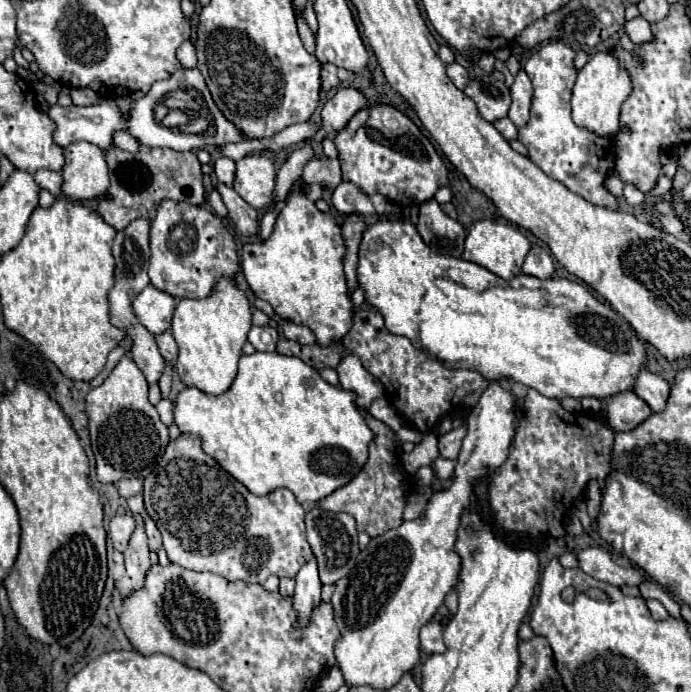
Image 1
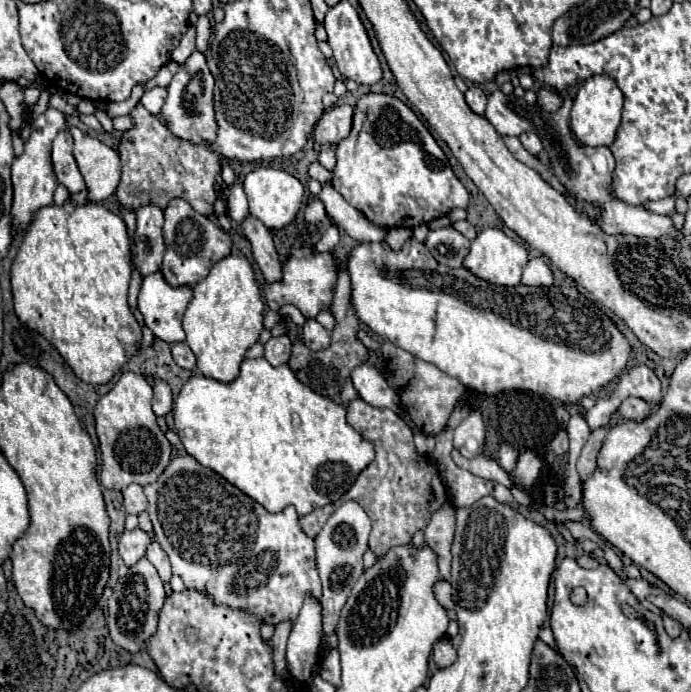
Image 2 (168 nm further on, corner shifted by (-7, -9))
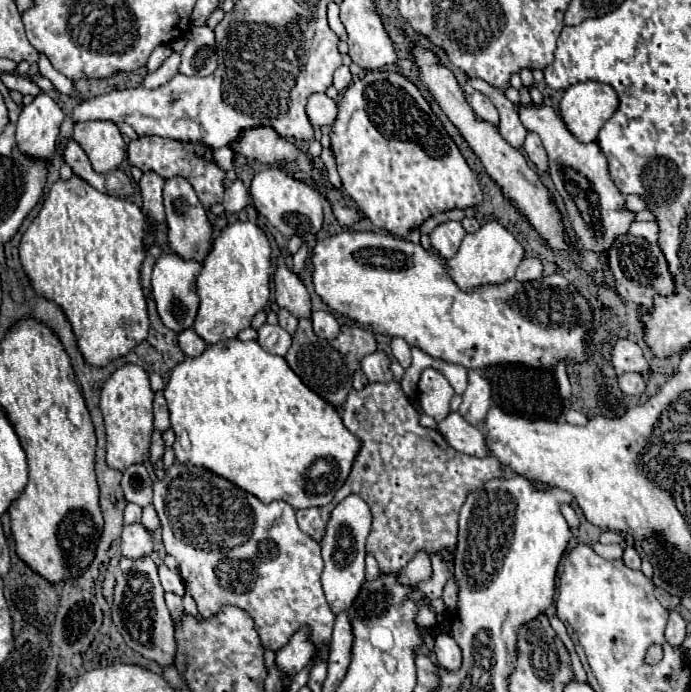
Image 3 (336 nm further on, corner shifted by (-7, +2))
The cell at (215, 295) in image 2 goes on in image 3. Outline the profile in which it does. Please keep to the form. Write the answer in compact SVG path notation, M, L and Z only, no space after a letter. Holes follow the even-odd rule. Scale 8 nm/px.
M230 223L214 239L212 251L204 259L202 271L196 281L200 307L194 319L194 331L206 341L206 345L234 339L242 329L250 327L252 317L268 303L270 271L270 243L264 231L254 223Z

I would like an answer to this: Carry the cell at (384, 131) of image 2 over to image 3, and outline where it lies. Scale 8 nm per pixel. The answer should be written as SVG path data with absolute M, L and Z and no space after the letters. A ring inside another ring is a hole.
M368 71L362 79L354 81L340 103L340 113L330 131L332 153L344 185L344 193L358 205L358 209L380 229L404 237L410 229L420 227L430 215L448 209L466 209L482 203L478 177L468 167L462 153L442 129L442 123L432 113L422 93L400 73ZM352 111L350 121L342 119Z

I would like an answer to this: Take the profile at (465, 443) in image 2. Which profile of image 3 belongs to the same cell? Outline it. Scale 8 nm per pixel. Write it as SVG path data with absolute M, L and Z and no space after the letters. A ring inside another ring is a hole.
M468 371L468 389L462 395L462 405L458 413L474 427L482 427L488 409L492 405L490 401L490 383L478 373L478 371Z

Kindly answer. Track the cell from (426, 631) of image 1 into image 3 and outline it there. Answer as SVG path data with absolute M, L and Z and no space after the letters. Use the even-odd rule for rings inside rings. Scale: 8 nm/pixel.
M440 633L434 641L434 653L438 657L438 663L446 669L446 671L454 671L458 669L458 665L462 663L460 659L460 649L458 643L452 639L452 635L448 633Z

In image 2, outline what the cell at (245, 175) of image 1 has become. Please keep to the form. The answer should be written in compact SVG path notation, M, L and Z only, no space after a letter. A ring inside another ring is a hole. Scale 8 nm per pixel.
M256 168L246 176L244 190L250 202L250 214L258 218L270 230L280 230L288 226L298 216L300 208L304 206L304 184L296 176L284 170Z

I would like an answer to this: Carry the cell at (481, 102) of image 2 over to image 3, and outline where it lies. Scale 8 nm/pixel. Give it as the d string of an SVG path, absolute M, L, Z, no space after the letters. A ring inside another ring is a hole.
M474 91L470 97L468 97L468 103L470 107L474 109L474 113L484 119L484 121L490 121L492 125L498 125L498 111L496 107L490 103L490 99L486 95L482 95L480 91Z

